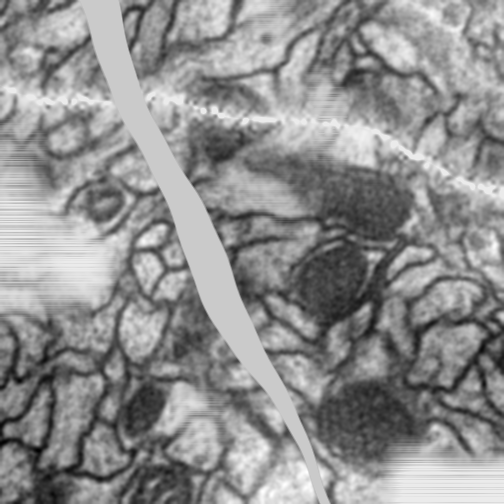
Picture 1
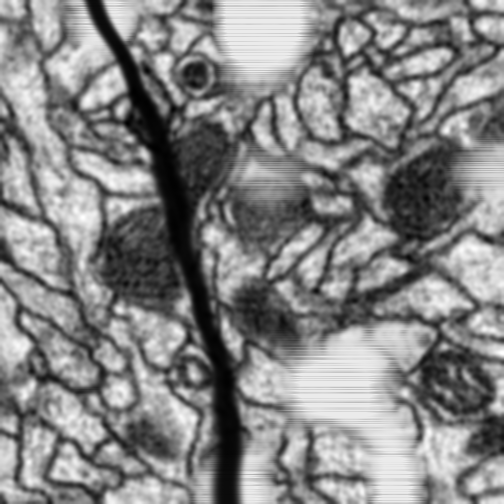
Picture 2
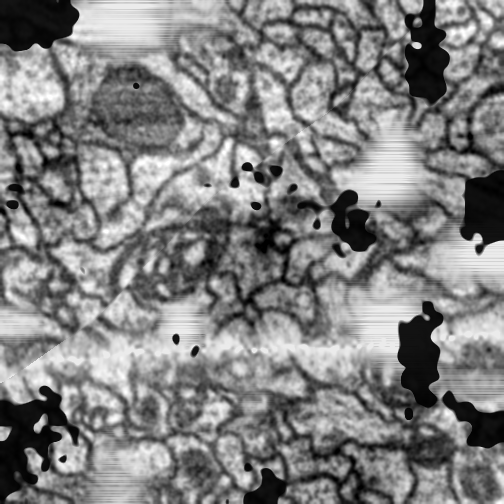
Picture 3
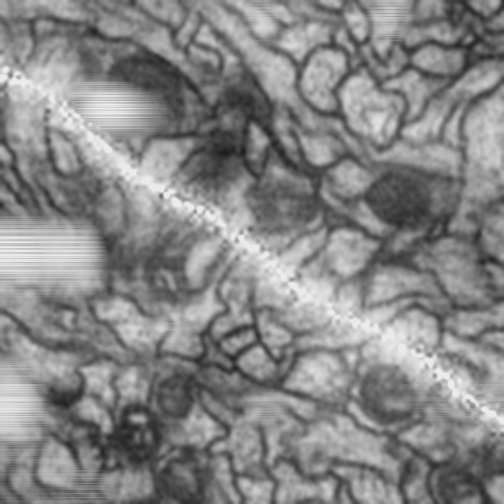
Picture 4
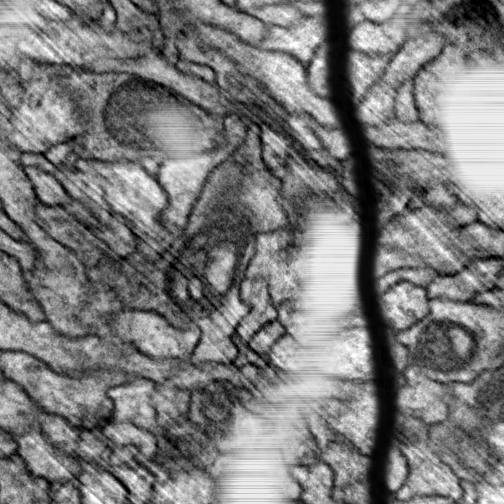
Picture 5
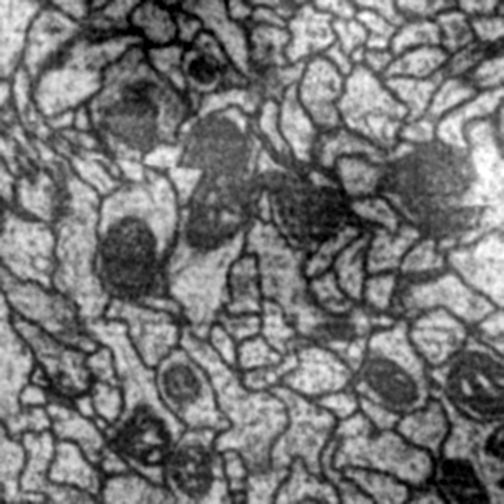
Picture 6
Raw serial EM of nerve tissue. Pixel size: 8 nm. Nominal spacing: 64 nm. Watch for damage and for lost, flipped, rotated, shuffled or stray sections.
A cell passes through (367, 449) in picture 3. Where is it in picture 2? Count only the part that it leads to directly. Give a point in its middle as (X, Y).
(353, 496)

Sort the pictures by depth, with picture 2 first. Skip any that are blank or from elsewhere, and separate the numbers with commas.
2, 1, 6, 4, 5, 3

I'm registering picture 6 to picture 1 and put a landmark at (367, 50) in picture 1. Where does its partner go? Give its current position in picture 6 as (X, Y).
(71, 112)

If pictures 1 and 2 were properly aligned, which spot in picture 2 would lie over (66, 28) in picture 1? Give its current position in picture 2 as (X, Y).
(15, 354)

